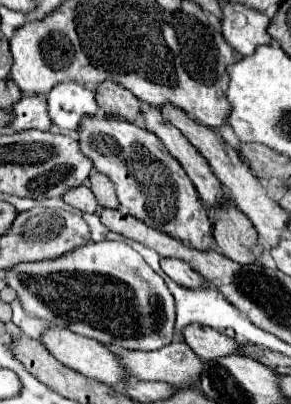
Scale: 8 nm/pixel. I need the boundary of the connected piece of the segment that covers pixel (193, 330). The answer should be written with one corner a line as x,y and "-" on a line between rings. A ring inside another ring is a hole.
187,325
183,329
183,337
187,345
195,351
195,355
201,357
203,361
211,361
221,355
237,355
239,349
239,343
235,339
229,339
223,333
213,331
205,325

